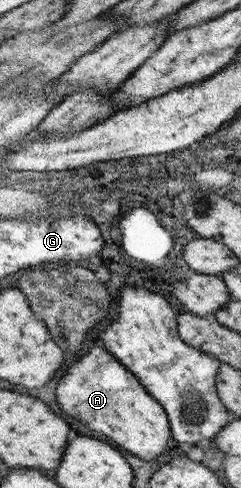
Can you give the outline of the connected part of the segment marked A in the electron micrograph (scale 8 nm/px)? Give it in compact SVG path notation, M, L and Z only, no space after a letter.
M96 343L59 381L58 400L66 414L82 420L86 428L104 434L142 460L156 460L168 446L171 424L166 409L144 388L143 383L102 344Z

